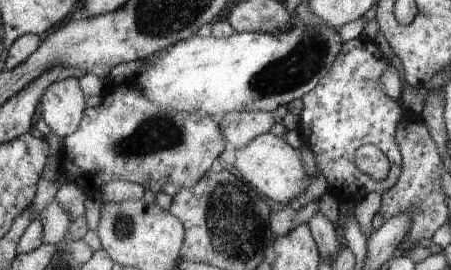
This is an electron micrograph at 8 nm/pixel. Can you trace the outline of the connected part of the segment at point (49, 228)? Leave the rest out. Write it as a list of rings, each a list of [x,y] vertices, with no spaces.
[[[51,201],[38,218],[43,227],[43,237],[41,237],[43,245],[56,244],[60,246],[65,244],[64,238],[72,219],[57,201]]]

